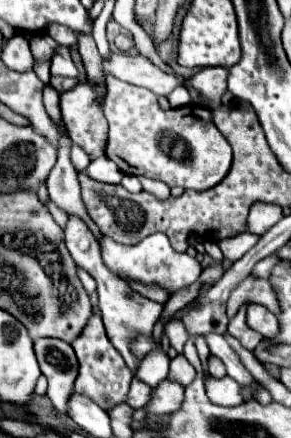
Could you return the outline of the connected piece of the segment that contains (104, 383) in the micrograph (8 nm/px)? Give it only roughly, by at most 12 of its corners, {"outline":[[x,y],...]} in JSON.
{"outline":[[98,295],[72,343],[74,391],[104,411],[126,401],[134,373],[106,335]]}

